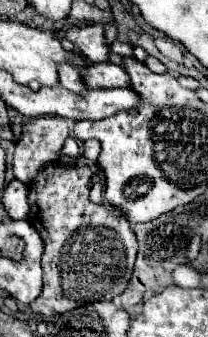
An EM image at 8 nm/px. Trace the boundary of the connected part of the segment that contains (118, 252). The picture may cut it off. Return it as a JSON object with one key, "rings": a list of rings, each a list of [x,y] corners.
{"rings":[[[50,164],[30,184],[28,202],[32,212],[32,224],[36,226],[36,230],[44,240],[44,256],[42,256],[44,286],[42,286],[42,294],[30,304],[30,308],[36,314],[52,318],[96,300],[110,302],[126,290],[132,278],[132,268],[138,254],[136,234],[132,232],[128,218],[120,212],[120,208],[112,204],[94,204],[90,200],[90,184],[92,184],[92,172],[86,166],[72,168],[60,164]]]}

